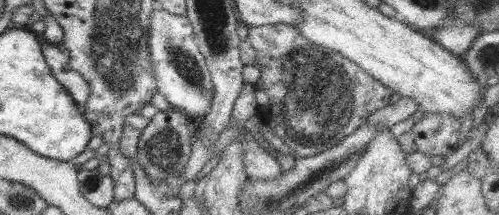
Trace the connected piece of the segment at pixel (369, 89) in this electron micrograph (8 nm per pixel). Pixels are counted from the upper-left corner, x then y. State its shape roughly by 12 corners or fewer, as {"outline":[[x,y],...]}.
{"outline":[[248,27],[257,116],[302,158],[382,109],[384,87],[298,28]]}

